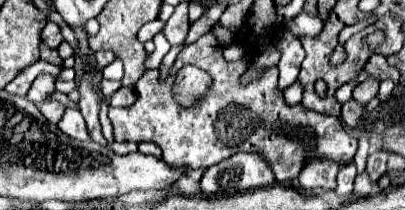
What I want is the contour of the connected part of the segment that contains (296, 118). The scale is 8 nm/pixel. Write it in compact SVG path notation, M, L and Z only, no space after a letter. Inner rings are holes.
M207 31L193 45L183 47L167 79L159 77L159 69L147 71L135 83L137 101L131 107L109 107L115 141L153 141L161 147L167 163L189 169L207 169L241 151L261 153L271 165L275 179L281 183L297 179L309 159L347 163L355 157L357 139L345 131L339 117L323 113L309 115L311 111L301 105L289 107L283 99L283 91L277 87L277 69L265 69L259 79L243 85L241 77L253 65L253 53L249 53L247 59L225 61L221 49L221 41L213 35L213 31ZM189 63L213 75L213 87L195 109L183 109L171 97L175 73Z

